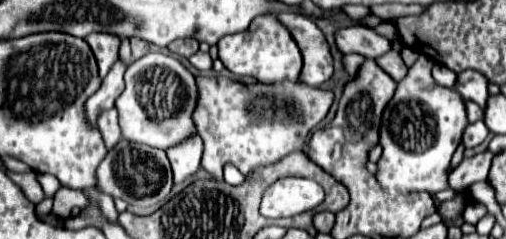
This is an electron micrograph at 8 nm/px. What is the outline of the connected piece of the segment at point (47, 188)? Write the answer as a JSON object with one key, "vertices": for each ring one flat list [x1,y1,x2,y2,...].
{"vertices":[[38,174,37,180,40,183,46,197,53,197,55,188,61,186,58,179,50,174]]}

